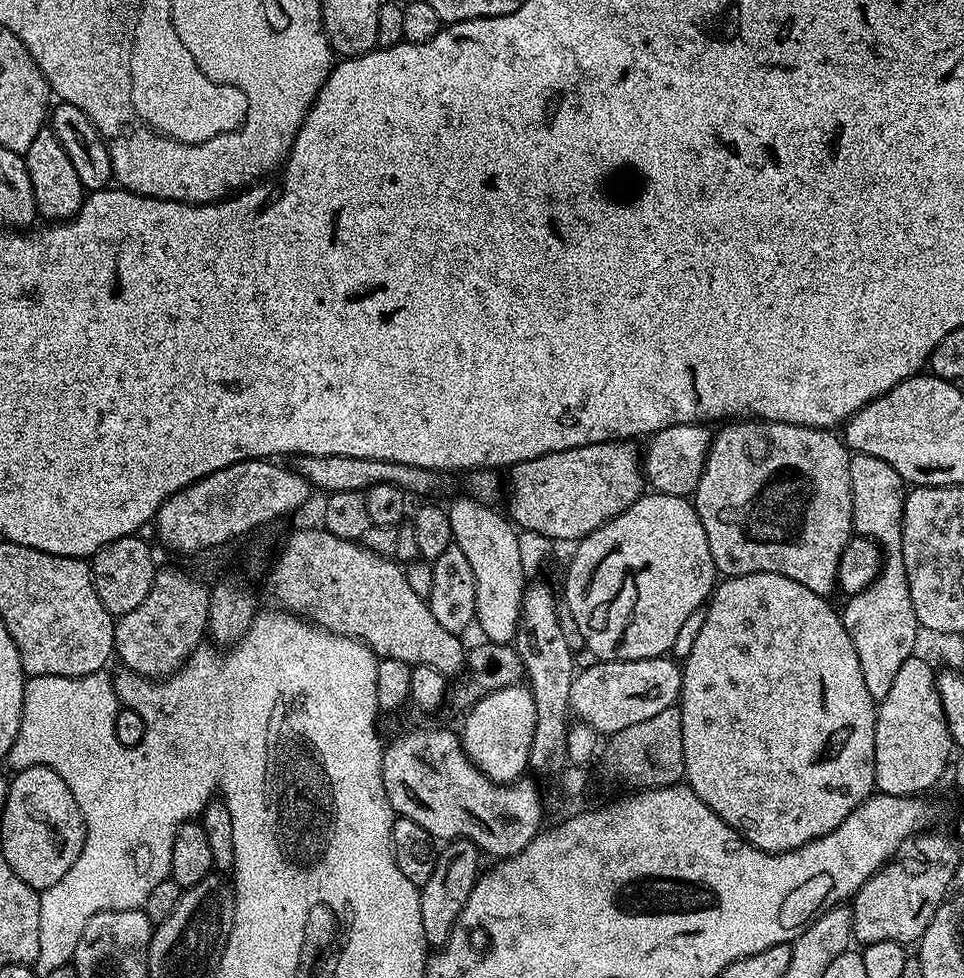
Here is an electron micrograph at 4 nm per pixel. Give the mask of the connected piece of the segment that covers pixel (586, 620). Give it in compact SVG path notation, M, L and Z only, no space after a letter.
M655 490L641 494L622 514L598 526L598 530L585 536L575 548L564 576L562 600L585 638L585 649L592 651L597 661L668 656L686 618L707 605L718 583L702 518L698 518L695 503L683 496Z

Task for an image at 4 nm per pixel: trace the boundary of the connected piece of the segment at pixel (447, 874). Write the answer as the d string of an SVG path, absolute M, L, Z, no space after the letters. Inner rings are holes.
M450 840L439 849L434 872L430 875L430 880L420 888L425 945L439 950L448 943L450 934L476 885L478 873L481 871L480 859L482 853L473 840Z

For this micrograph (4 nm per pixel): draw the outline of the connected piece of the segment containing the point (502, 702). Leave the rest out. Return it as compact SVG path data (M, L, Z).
M527 687L499 688L497 692L491 692L467 709L465 716L468 717L464 720L464 732L462 731L464 752L479 772L486 774L496 784L511 784L513 780L521 779L529 771L528 755L530 742L534 742L536 711L534 698Z

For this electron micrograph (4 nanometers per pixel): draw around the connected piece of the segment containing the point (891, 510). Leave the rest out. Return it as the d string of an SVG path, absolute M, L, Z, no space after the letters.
M856 454L852 456L850 462L850 490L852 491L852 526L859 535L876 541L880 551L884 553L884 565L878 574L878 578L874 578L874 582L870 582L870 586L866 586L866 590L859 592L857 596L847 597L848 605L842 608L842 619L846 626L846 634L850 634L850 638L854 642L854 650L858 654L858 662L862 666L862 678L866 682L866 690L870 690L870 694L878 702L882 698L886 698L886 694L890 694L890 686L894 682L898 670L902 667L902 662L906 662L906 658L910 658L917 651L916 648L916 632L918 633L918 625L916 623L916 615L914 614L914 602L910 602L910 582L906 578L906 562L902 558L902 526L904 525L904 497L906 495L906 482L898 474L898 470L894 470L894 466L890 466L890 462L882 462L882 458L874 458L870 454Z

